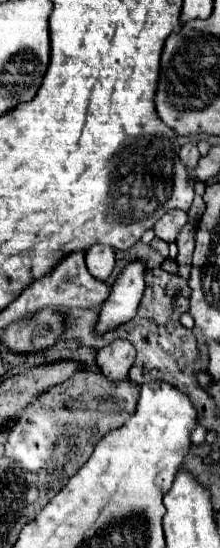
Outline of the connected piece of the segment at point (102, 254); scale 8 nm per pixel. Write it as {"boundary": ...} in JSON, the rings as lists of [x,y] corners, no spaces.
{"boundary":[[[93,245],[85,251],[85,263],[93,277],[105,281],[115,267],[115,249],[107,245]]]}

